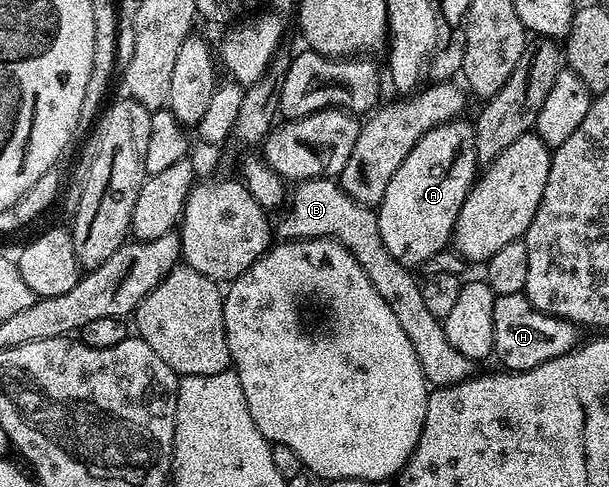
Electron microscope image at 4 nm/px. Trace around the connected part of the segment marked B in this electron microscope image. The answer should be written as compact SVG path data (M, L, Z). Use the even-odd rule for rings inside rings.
M333 177L303 179L294 187L281 215L285 216L279 221L276 220L276 238L281 241L322 237L337 239L359 261L363 273L367 273L383 301L391 305L391 313L395 313L399 325L403 325L403 333L407 333L407 341L411 341L411 349L415 349L415 357L419 357L419 365L426 380L434 388L439 388L450 387L470 378L474 374L474 360L459 353L459 349L455 349L455 345L447 341L444 322L436 319L427 310L421 283L413 276L416 274L395 257L391 257L391 253L387 253L387 245L383 245L383 236L379 234L376 210L370 204L352 199Z

